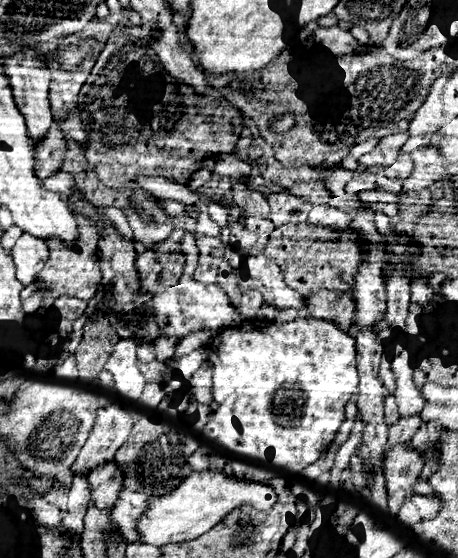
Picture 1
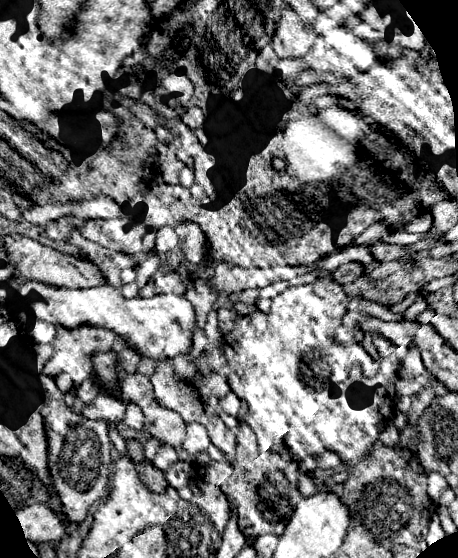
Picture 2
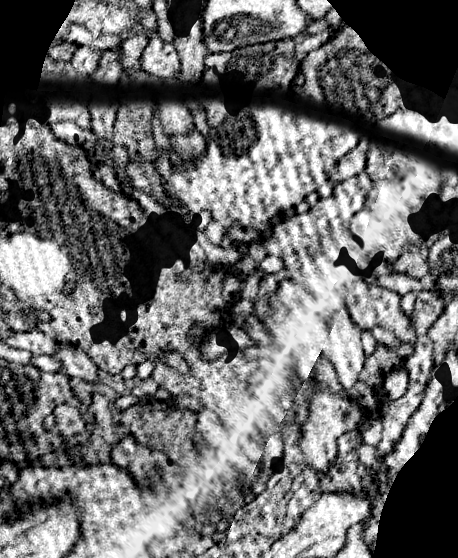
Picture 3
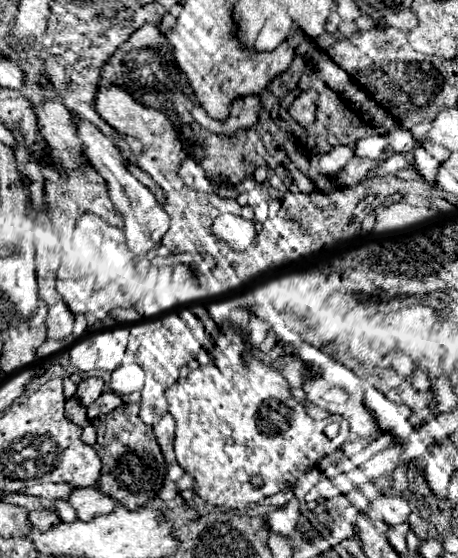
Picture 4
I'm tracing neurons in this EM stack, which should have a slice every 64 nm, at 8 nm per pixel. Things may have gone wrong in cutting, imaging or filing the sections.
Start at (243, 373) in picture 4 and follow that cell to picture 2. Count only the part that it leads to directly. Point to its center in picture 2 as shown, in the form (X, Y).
(287, 362)

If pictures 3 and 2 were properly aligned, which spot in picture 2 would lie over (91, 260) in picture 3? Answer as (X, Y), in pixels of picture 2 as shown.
(290, 198)

